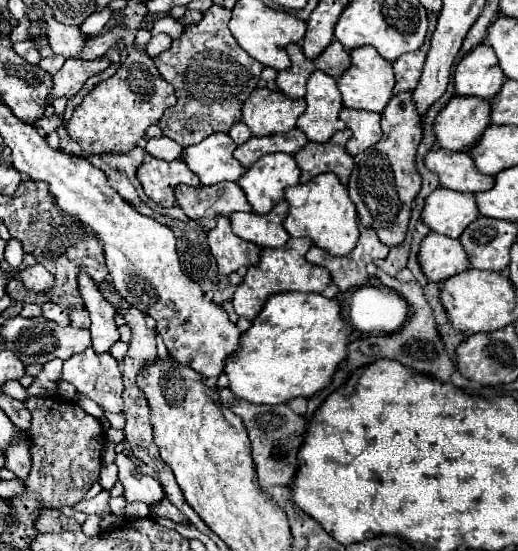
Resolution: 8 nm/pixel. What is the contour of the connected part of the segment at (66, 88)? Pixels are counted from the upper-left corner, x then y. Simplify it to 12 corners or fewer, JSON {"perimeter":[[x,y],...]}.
{"perimeter":[[67,59],[52,77],[52,103],[72,99],[88,77],[104,71],[108,59]]}

